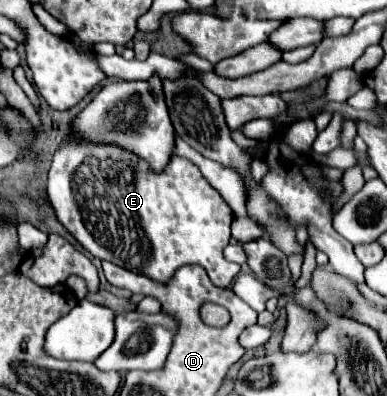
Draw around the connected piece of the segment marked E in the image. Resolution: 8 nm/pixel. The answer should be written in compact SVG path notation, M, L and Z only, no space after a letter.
M69 130L53 156L47 192L59 222L79 240L83 248L101 260L149 276L157 282L167 282L175 268L183 264L199 264L219 288L227 288L241 270L239 264L233 264L223 256L223 248L231 238L229 226L233 220L233 210L207 182L201 170L183 156L173 154L167 166L155 172L147 160L135 156L135 152L125 152L125 148L119 148L117 144L91 144L75 138Z

